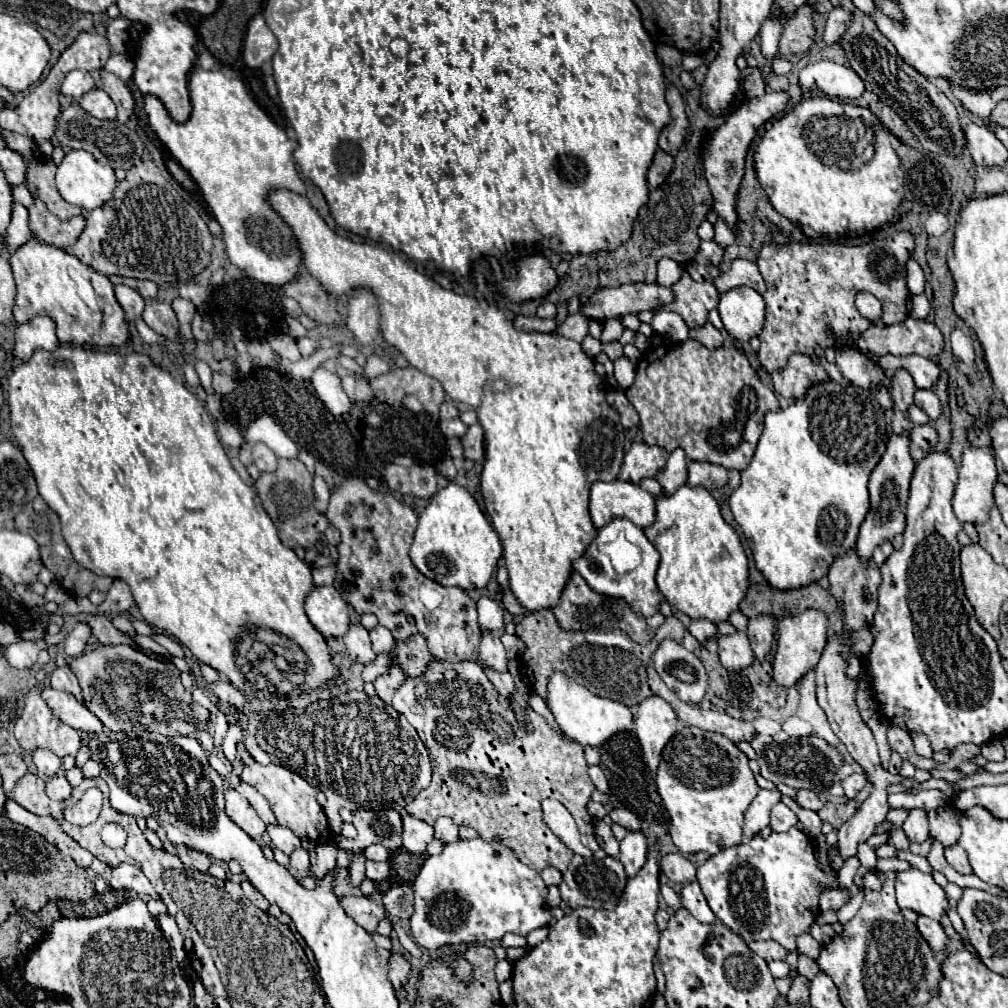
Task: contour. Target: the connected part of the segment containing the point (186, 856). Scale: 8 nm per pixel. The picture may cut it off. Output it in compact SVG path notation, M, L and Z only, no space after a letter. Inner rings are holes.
M178 848L178 858L184 862L186 868L192 868L192 870L200 870L200 872L206 872L210 868L210 858L202 852L196 852L196 850L190 850L190 848Z

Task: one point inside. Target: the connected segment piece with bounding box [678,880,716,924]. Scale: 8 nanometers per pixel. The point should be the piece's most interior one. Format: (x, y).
(691, 897)

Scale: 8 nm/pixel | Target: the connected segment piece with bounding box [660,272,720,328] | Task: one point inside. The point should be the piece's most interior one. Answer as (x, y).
(692, 300)

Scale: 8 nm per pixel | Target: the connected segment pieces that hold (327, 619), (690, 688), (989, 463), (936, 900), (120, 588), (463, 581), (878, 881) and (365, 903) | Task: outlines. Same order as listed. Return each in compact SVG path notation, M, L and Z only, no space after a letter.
M314 586L306 596L306 616L324 638L344 636L350 624L348 602L334 586Z
M662 640L654 652L654 668L664 684L686 704L698 704L708 686L706 670L698 656L674 640Z
M968 448L968 450L964 450L960 472L958 472L958 482L956 482L956 490L954 490L954 498L952 498L954 514L962 524L964 522L984 524L988 520L988 512L994 506L992 488L994 488L996 478L998 478L998 472L996 472L996 466L994 466L992 450L988 450L988 448Z
M910 868L896 872L896 900L900 908L910 908L920 916L940 920L948 910L948 900L944 890L934 882L930 874Z
M114 580L104 604L100 604L98 614L124 614L134 606L132 592L124 580Z
M450 482L446 488L430 498L430 504L420 514L410 548L414 566L426 578L442 586L458 586L462 590L472 590L472 586L486 588L502 554L504 546L498 532L482 514L472 494L464 486L454 482Z
M872 868L872 870L868 870L866 874L864 874L864 886L862 886L862 890L880 890L882 888L882 876L880 876L880 872L878 872L878 868Z
M364 894L362 896L342 896L338 900L344 912L368 932L374 932L378 922L386 916L386 910L378 906L376 902L372 902L370 898L366 898Z

